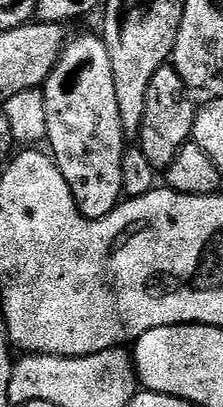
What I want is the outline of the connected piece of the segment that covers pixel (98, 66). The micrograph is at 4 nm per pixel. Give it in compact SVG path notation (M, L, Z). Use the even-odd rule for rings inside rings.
M84 34L77 42L69 41L42 89L46 100L46 142L52 145L51 157L56 159L56 166L62 172L66 184L70 184L76 206L82 216L87 218L101 218L114 212L124 193L122 160L126 135L122 128L122 115L118 112L118 95L114 92L114 67L110 65L110 52L103 37Z

